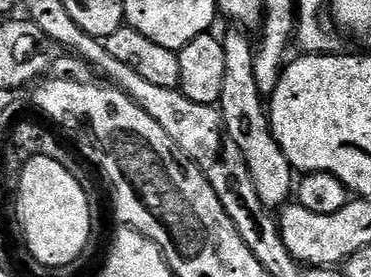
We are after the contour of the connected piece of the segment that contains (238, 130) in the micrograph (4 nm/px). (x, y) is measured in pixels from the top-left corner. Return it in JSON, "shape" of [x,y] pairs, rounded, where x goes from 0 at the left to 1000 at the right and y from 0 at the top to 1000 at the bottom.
{"shape":[[[623,101],[596,148],[606,173],[606,292],[596,318],[596,347],[585,372],[601,408],[606,462],[617,462],[617,491],[628,491],[628,520],[650,534],[650,563],[671,592],[671,621],[682,635],[682,664],[693,675],[693,708],[722,751],[760,751],[776,740],[790,700],[790,617],[768,549],[757,549],[757,520],[730,473],[730,430],[714,379],[714,343],[693,318],[693,274],[682,274],[687,188],[682,152],[663,119],[642,101]]]}

